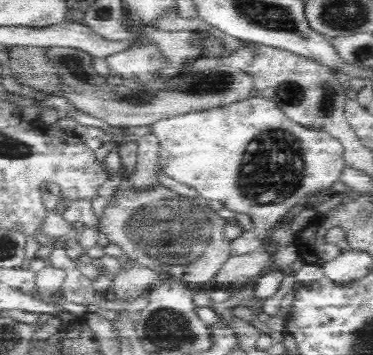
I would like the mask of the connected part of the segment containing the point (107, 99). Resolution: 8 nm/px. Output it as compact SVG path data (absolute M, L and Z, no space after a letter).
M48 47L50 58L56 63L58 73L62 75L62 96L68 100L79 112L104 121L110 127L130 127L152 126L156 121L174 116L189 114L197 111L211 110L224 107L226 104L241 102L250 98L250 92L254 90L254 77L244 70L233 68L232 66L220 65L216 68L204 70L204 72L194 72L187 68L180 73L176 80L178 84L174 88L156 90L150 84L142 84L142 90L130 89L124 85L115 88L105 82L105 77L100 75L93 68L92 56L78 50L77 48Z

